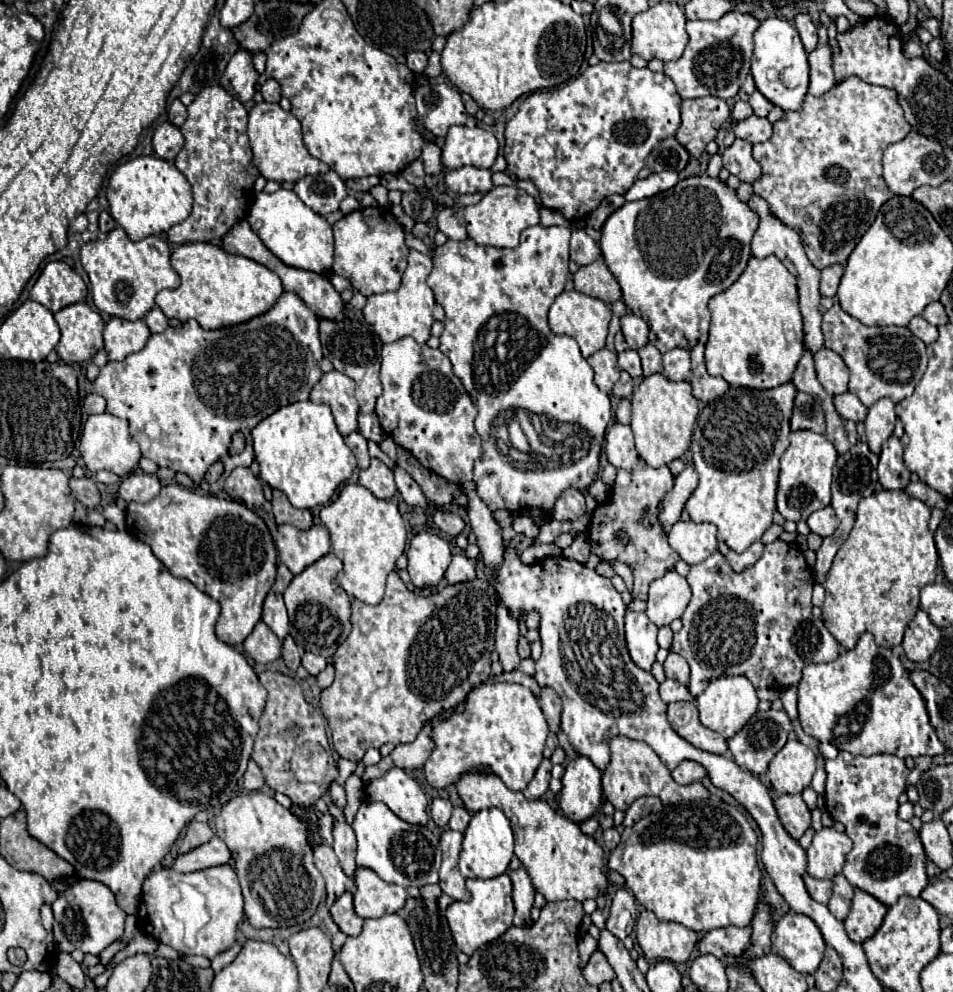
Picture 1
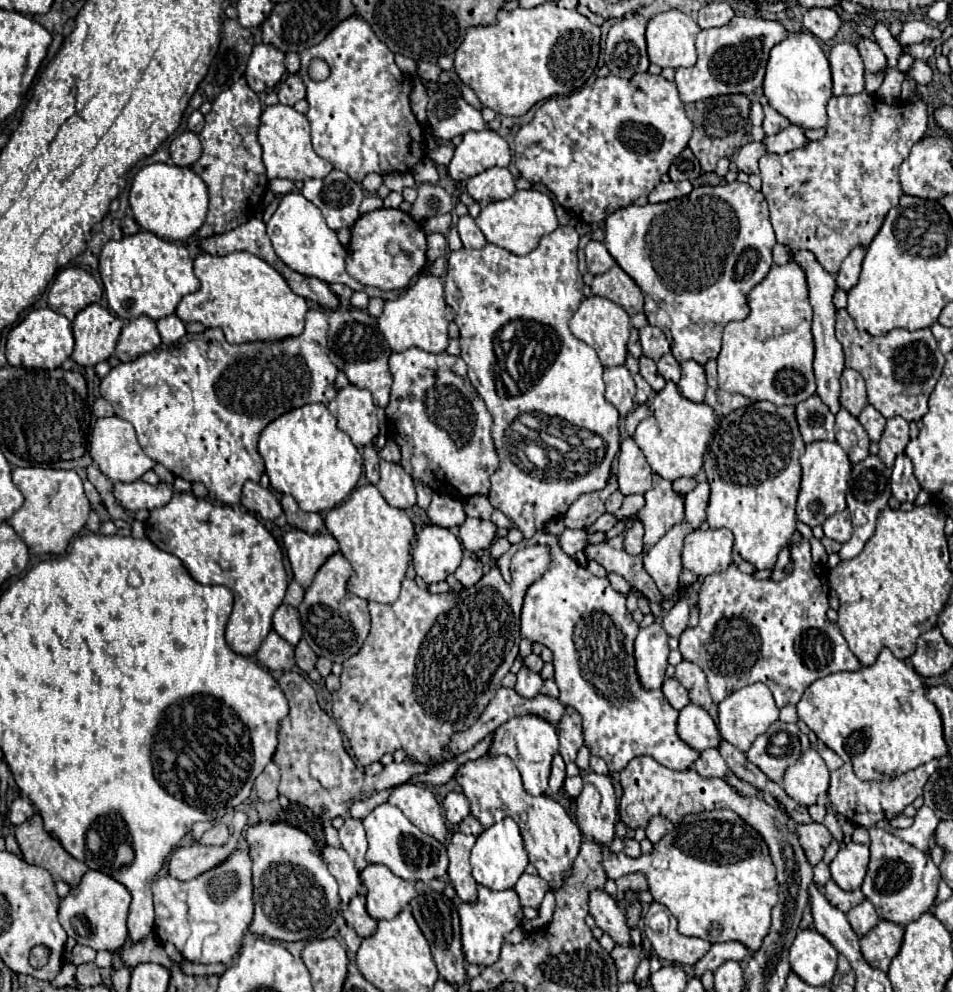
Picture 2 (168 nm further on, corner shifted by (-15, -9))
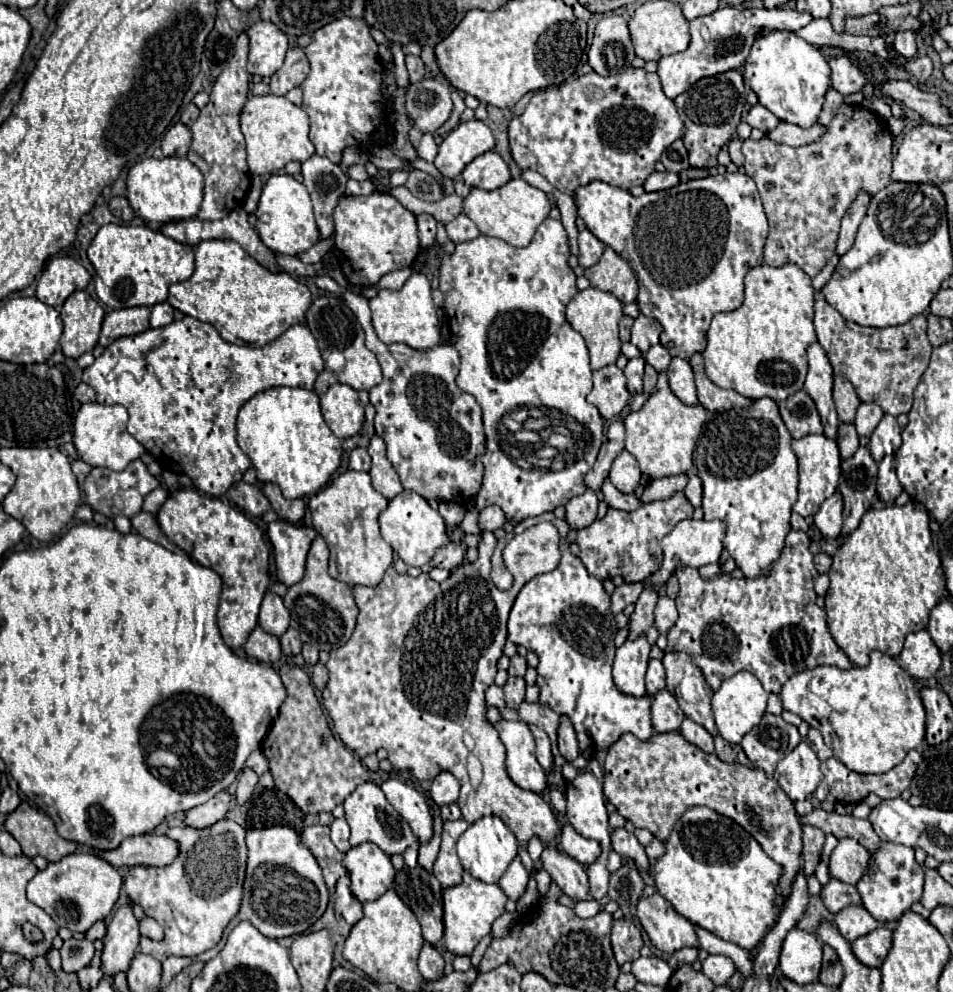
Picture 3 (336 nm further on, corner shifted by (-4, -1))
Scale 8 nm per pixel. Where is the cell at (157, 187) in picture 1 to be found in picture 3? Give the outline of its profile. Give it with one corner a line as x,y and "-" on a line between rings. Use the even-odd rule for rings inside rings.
164,157
164,159
142,159
128,171
126,197
132,211
144,221
166,225
172,221
186,221
196,217
202,203
204,177
200,169
186,157

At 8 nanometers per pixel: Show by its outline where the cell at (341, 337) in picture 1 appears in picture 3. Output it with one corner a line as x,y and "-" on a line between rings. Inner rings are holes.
334,295
318,297
306,313
306,325
310,327
312,335
316,337
322,357
327,359
326,367
336,373
340,383
346,383
346,385
354,387
356,391
370,391
372,387
380,385
382,371
376,361
376,355
366,347
364,329
360,327
356,315
350,311
350,307
340,297
334,297

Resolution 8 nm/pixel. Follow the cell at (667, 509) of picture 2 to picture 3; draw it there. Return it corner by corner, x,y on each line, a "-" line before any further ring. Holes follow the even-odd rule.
674,493
670,499
664,501
646,503
632,513
608,508
604,519
596,520
590,527
578,531
576,543
580,547
580,559
586,569
600,579
622,577
626,583
644,581
660,567
662,537
670,533
672,527
682,519
690,519
692,511
692,505
682,493

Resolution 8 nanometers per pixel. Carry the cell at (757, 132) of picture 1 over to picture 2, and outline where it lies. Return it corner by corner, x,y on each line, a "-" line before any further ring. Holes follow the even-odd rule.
789,125
785,127
783,131
779,131
777,135
771,135
771,137
765,137
763,143
767,145
767,151
769,153
787,153
787,151
793,151
793,149
799,149
799,147
805,147
809,143
809,139
805,137
803,129
797,127
797,125

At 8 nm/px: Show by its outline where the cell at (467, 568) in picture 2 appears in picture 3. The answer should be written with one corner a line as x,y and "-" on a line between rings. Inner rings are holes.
450,541
448,545
444,545
442,549
436,551
436,555
432,557
432,567
440,567
440,569
454,569
460,567
464,561
464,547
460,543

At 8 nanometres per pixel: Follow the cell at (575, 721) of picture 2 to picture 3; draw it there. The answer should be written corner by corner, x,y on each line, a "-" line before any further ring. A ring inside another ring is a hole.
568,715
560,717
560,725
558,725
558,749
560,755
566,759
576,759
578,753
578,743
576,743
576,731
572,727
572,721
568,719

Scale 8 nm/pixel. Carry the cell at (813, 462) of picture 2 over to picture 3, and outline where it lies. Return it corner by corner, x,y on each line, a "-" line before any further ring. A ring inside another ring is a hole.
806,435
802,439
792,441
792,449
798,457
798,501
794,503
794,511
802,517
810,517
818,511
820,503
834,495
840,479
840,453
836,441
828,439
826,435

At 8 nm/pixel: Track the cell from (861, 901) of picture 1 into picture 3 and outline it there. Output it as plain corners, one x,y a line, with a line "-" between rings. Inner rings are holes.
878,927
876,931
862,935
852,943
852,951
860,963
868,967
880,967
892,947
892,931

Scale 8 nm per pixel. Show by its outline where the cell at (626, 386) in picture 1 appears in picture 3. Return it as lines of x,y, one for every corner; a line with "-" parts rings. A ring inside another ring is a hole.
644,357
630,359
628,365
624,367
626,375
626,387
630,393
642,393
642,373
644,373

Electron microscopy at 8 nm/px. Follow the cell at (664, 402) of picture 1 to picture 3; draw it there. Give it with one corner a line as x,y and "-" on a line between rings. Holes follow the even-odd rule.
666,373
658,375
656,391
646,397
646,403
640,411
626,415
626,449
638,459
642,473
652,479
686,473
692,469
692,453
700,437
702,425
706,419
706,409
702,405
686,405
672,391
666,381

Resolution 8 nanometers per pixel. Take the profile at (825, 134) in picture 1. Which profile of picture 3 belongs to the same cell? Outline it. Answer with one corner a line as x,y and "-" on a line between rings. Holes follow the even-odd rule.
844,103
830,121
830,125
826,127
824,135
814,143
790,147
770,141
768,137
760,141
746,139
742,145
742,153
746,157
744,159
746,175
752,177
758,187
764,213
770,225
770,233
764,245
764,263
772,267
796,263
808,277
814,277
824,267
824,263
834,255
840,219
844,217
844,211
848,211
848,207
852,205
852,199
856,199
860,191
868,191
868,195
872,197
876,195
876,191
884,189
890,183
894,141
886,121
878,113
862,105

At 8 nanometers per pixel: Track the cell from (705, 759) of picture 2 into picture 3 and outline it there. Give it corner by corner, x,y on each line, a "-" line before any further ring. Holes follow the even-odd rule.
684,719
684,723
682,723
682,727
680,727
680,733
684,735
684,739
688,739
688,743
692,743
692,745
696,745
696,747
700,747
702,751
708,751
708,753
714,753
714,743
712,743
712,735
704,729
704,727
700,727
700,725
696,725
692,719

